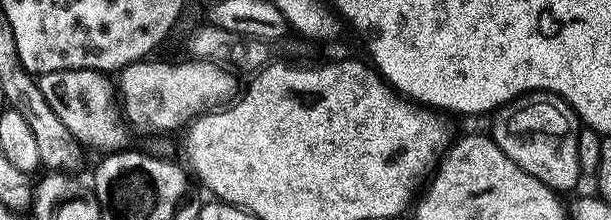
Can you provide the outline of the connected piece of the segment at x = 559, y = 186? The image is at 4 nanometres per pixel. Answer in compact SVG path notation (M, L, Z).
M530 92L505 102L492 118L493 141L523 172L535 176L554 192L573 190L577 181L582 181L577 151L579 119L562 98L548 92Z

